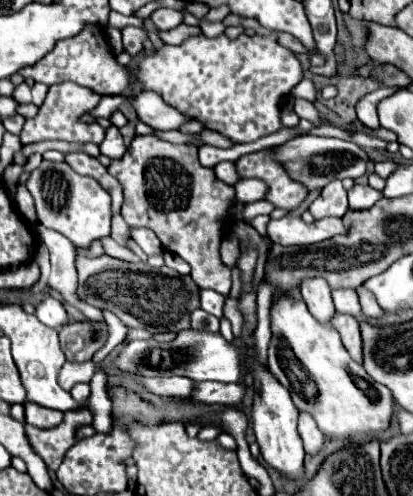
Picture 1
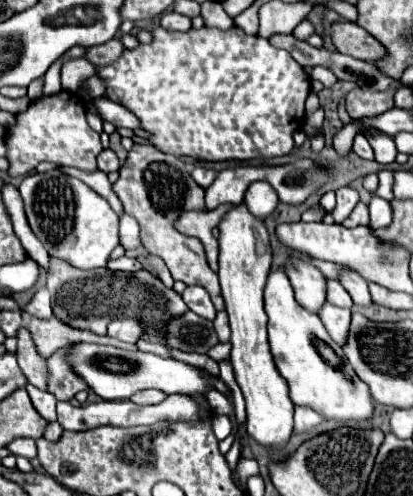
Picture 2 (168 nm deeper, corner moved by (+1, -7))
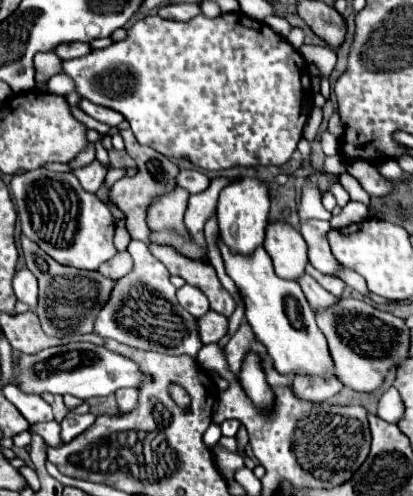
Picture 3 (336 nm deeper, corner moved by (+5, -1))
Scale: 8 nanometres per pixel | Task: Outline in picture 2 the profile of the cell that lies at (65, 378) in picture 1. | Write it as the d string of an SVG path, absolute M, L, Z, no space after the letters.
M27 385L27 393L29 393L35 409L41 411L41 415L47 417L49 421L55 421L53 419L53 407L55 407L55 401L57 401L55 395L49 393L49 391L41 391L41 389L33 387L33 385Z

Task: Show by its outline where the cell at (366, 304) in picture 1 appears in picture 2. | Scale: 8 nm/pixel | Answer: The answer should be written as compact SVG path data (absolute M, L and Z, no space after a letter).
M341 271L339 279L341 279L341 285L349 291L349 295L351 295L355 305L359 305L359 307L373 305L367 281L359 273L355 273L355 271Z

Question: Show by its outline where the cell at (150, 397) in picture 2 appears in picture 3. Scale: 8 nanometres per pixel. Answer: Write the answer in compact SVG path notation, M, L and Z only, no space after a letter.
M129 387L129 389L119 389L115 393L117 397L117 407L119 407L119 413L129 413L135 405L137 405L137 389Z

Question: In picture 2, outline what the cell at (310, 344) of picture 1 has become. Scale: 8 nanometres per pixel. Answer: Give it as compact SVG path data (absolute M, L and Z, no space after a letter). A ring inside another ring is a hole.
M271 271L265 285L265 313L269 315L269 345L277 371L289 385L289 395L295 405L311 407L327 421L365 421L373 417L375 403L369 395L369 387L355 375L353 367L345 361L343 349L329 339L321 319L303 309L293 295L293 287L283 271ZM317 343L331 347L337 357L343 359L343 367L335 369L317 351Z

